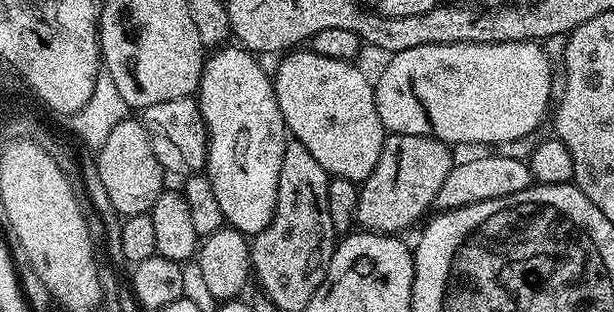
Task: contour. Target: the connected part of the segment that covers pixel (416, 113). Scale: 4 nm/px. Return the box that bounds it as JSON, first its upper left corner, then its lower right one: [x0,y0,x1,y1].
[375,41,552,148]

